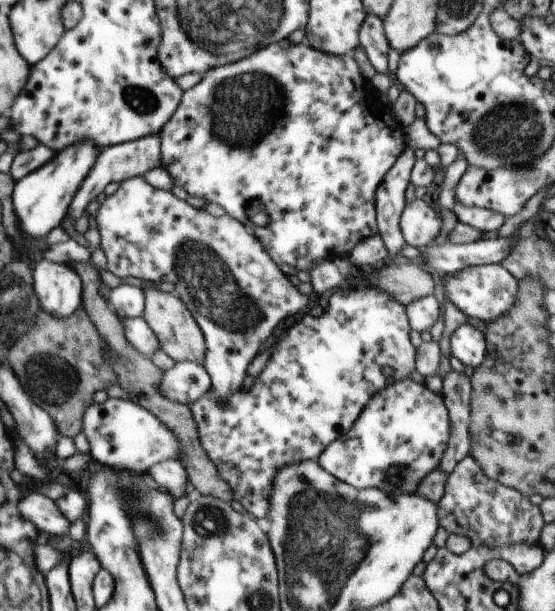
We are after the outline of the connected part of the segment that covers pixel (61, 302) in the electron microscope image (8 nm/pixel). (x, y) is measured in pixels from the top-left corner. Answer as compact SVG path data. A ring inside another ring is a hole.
M42 259L33 270L33 286L39 297L38 308L55 318L67 318L78 311L80 278L68 264Z

